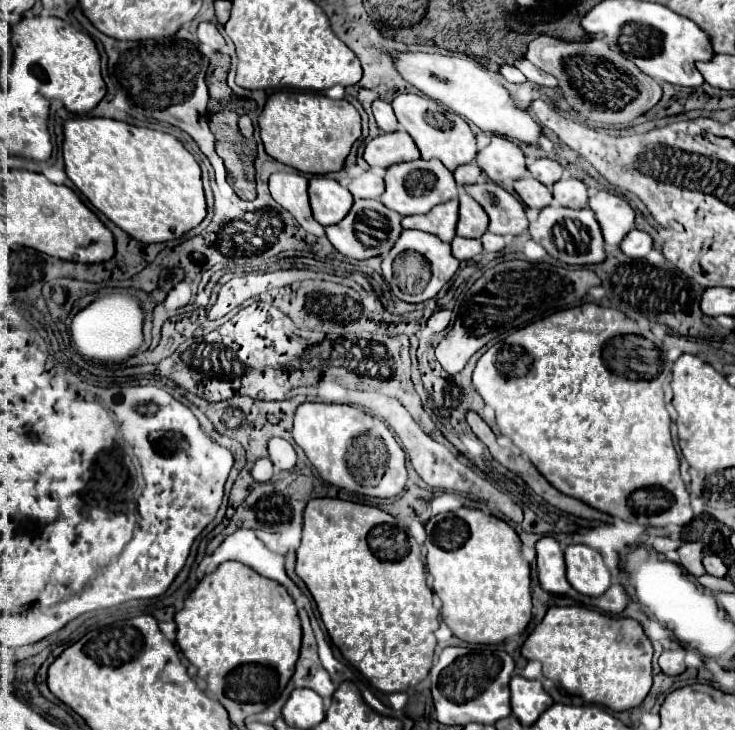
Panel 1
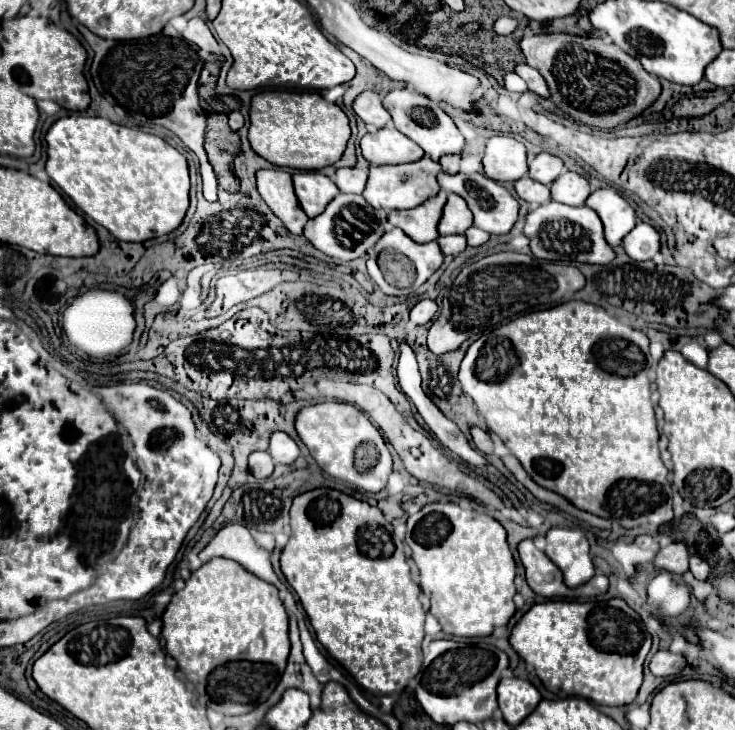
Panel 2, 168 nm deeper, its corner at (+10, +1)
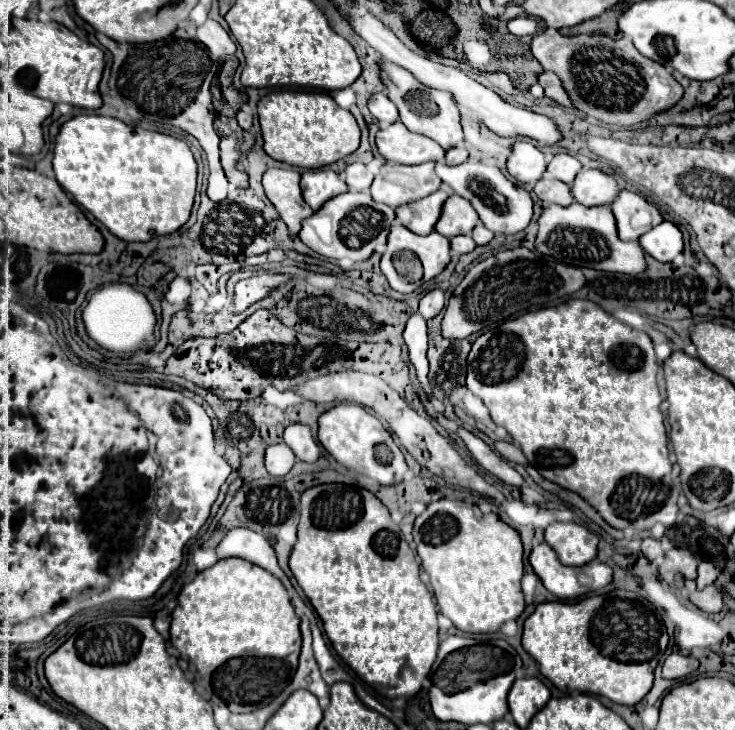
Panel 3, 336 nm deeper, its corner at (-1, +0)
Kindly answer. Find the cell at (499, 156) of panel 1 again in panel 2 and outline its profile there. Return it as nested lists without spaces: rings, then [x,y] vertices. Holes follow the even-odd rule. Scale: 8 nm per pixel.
[[[493,136],[485,146],[485,174],[497,182],[515,182],[527,174],[525,146],[509,136]]]

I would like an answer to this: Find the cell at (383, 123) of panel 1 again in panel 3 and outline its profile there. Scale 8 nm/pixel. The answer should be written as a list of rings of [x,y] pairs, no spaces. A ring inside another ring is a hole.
[[[374,93],[374,95],[370,97],[368,107],[370,107],[370,113],[372,113],[378,121],[382,121],[382,123],[394,123],[394,121],[398,119],[398,109],[396,109],[396,105],[386,97],[386,93]]]

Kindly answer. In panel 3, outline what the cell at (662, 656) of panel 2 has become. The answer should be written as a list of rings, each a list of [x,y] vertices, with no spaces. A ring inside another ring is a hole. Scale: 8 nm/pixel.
[[[672,653],[662,665],[662,677],[664,679],[678,679],[688,673],[694,673],[696,669],[698,669],[698,659]]]

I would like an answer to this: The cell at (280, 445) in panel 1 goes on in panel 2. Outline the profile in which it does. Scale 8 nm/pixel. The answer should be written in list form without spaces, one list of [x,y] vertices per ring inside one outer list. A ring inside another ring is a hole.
[[[273,432],[269,454],[277,464],[293,464],[299,456],[299,446],[285,432]]]

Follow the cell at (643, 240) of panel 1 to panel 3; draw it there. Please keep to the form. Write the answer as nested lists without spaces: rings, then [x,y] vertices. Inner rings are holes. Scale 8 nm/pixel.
[[[662,221],[652,231],[648,231],[644,237],[640,237],[640,245],[654,259],[662,263],[670,263],[684,249],[682,231],[674,223]]]

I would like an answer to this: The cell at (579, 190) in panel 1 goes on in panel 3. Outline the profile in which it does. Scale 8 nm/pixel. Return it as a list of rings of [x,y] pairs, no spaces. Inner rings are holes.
[[[582,169],[576,175],[572,195],[578,203],[592,205],[610,205],[620,193],[620,187],[614,175],[608,175],[600,169]]]

